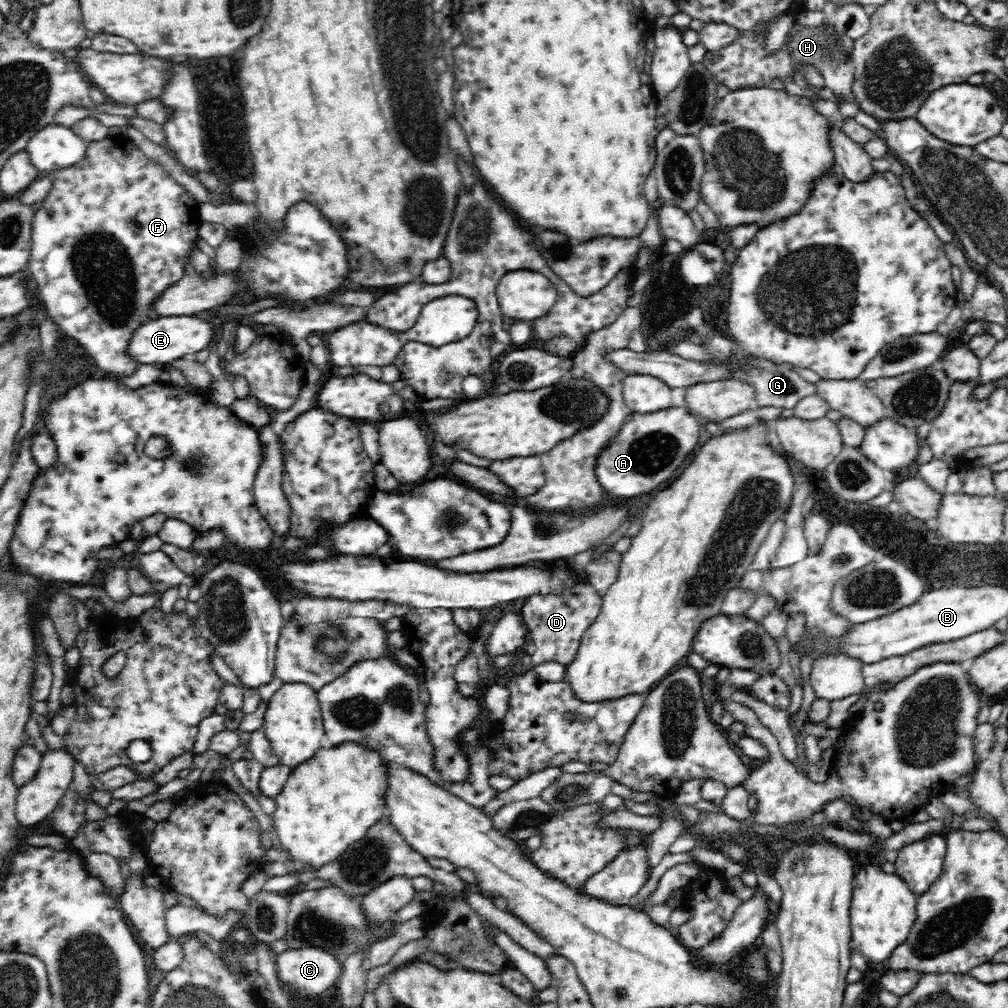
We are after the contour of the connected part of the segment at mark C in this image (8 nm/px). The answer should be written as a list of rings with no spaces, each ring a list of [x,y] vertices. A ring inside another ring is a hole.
[[[318,945],[284,950],[276,961],[282,983],[307,996],[318,995],[336,986],[343,970],[343,964],[334,952]]]

